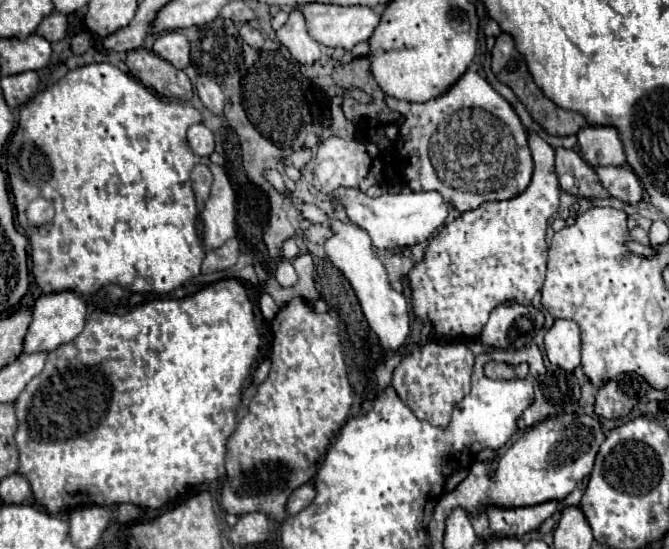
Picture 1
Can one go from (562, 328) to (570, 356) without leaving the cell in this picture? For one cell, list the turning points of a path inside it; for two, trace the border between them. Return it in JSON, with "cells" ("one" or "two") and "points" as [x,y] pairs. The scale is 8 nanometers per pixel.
{"cells":"one","points":[[567,342]]}

